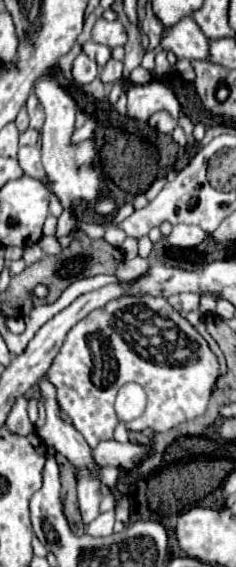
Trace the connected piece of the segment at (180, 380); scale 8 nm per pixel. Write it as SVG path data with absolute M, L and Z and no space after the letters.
M125 296L119 300L111 300L105 308L93 310L69 330L59 354L55 356L47 372L47 378L57 388L57 402L61 412L71 418L71 424L83 434L87 444L95 448L101 440L113 438L113 430L119 424L113 404L121 386L125 386L127 382L135 382L143 386L147 394L145 414L141 414L133 422L127 422L127 430L141 432L147 428L153 432L167 432L179 422L197 418L205 412L211 390L219 378L219 364L203 336L197 334L195 328L185 320L185 316L179 314L165 298L143 296L143 300L139 300L135 296Z

